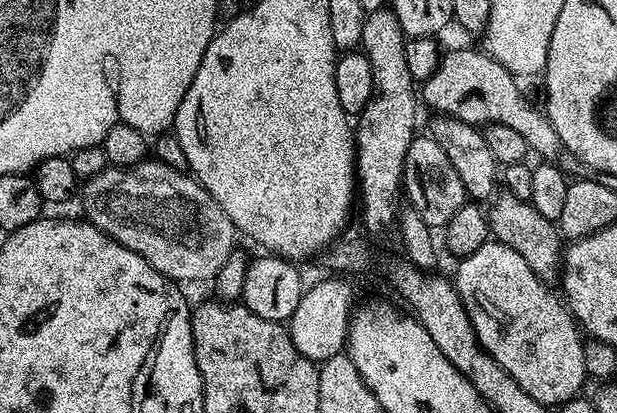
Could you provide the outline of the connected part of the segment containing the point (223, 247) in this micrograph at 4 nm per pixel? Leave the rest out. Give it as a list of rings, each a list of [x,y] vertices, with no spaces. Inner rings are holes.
[[[144,160],[137,163],[136,166],[113,166],[108,165],[107,169],[101,171],[97,176],[86,179],[81,186],[81,194],[83,190],[83,210],[86,221],[92,222],[97,228],[101,228],[101,232],[105,232],[113,240],[117,240],[125,248],[129,248],[133,252],[137,252],[137,256],[141,256],[149,264],[153,264],[153,268],[157,268],[157,272],[161,272],[166,278],[170,278],[176,284],[184,284],[183,282],[207,282],[210,283],[217,276],[217,272],[221,272],[221,266],[229,260],[229,256],[237,249],[237,231],[235,225],[229,220],[229,216],[225,216],[225,212],[221,208],[221,204],[217,204],[217,200],[213,200],[213,196],[209,196],[207,189],[202,184],[196,182],[190,173],[174,170],[169,168],[169,164],[158,160]]]

